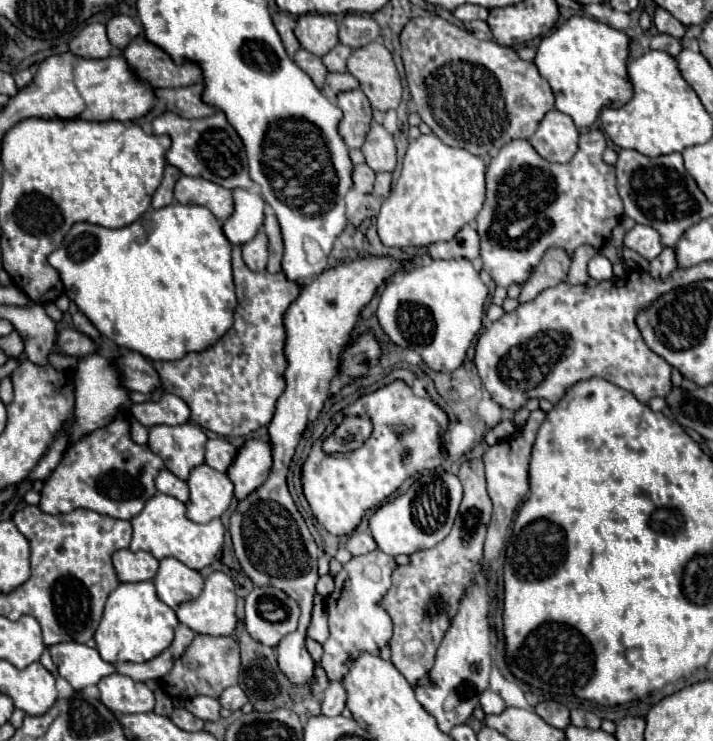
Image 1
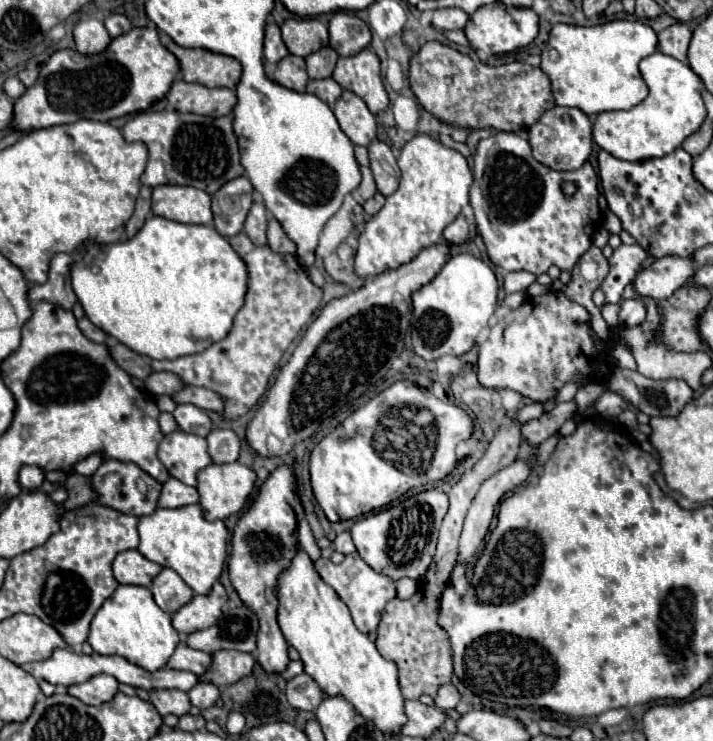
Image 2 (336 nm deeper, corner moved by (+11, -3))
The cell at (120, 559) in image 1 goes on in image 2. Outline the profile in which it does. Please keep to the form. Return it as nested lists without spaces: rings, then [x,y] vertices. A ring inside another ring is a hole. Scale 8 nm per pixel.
[[[124,550],[114,558],[114,578],[120,584],[150,586],[156,574],[162,570],[160,564],[146,560],[138,550]]]

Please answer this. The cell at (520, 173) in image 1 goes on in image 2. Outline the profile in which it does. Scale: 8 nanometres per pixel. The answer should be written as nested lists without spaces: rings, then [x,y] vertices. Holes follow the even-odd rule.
[[[508,132],[488,136],[478,144],[470,206],[490,260],[508,272],[526,270],[544,274],[550,266],[570,272],[578,258],[592,246],[592,234],[602,224],[602,210],[596,198],[598,176],[590,162],[572,172],[552,170],[534,160],[528,140]],[[562,180],[578,184],[574,198],[562,194]],[[476,186],[484,196],[482,202],[476,198]]]

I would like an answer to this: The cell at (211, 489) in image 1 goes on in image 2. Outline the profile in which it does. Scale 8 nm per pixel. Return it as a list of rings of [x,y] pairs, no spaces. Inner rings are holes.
[[[238,462],[210,464],[198,472],[198,494],[204,518],[224,520],[236,514],[254,488],[256,474]]]

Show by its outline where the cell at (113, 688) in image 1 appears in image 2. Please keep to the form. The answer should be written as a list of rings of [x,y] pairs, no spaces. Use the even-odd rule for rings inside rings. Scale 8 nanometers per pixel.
[[[98,674],[98,676],[92,676],[90,680],[86,680],[82,684],[70,686],[68,694],[82,700],[84,704],[98,706],[98,704],[110,702],[118,694],[118,680],[108,676],[108,674]]]

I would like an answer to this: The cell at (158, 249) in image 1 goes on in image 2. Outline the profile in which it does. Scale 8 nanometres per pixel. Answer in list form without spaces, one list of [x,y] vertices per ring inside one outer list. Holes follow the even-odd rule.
[[[150,216],[130,240],[112,244],[84,242],[78,260],[70,266],[70,278],[78,302],[94,326],[152,360],[174,360],[204,352],[228,334],[236,312],[244,304],[248,274],[242,258],[214,226],[180,224],[162,216]]]

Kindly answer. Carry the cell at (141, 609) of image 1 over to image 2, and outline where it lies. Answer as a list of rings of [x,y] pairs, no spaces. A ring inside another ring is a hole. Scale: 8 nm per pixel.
[[[118,586],[96,612],[90,624],[88,642],[98,654],[116,654],[148,672],[154,672],[166,666],[180,642],[180,634],[170,624],[170,614],[158,608],[146,586]]]

